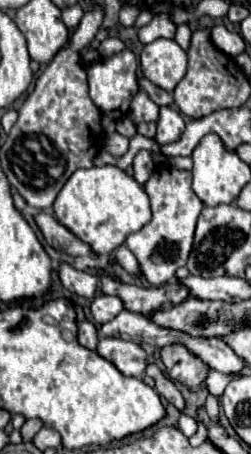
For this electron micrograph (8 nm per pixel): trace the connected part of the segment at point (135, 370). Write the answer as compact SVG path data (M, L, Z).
M102 338L98 342L98 354L110 360L124 376L142 378L146 370L146 352L140 344L122 338Z

